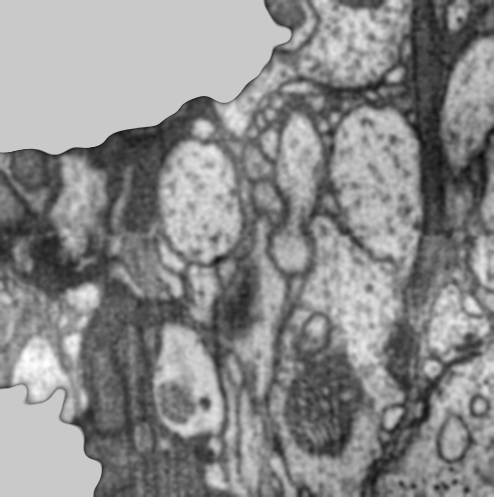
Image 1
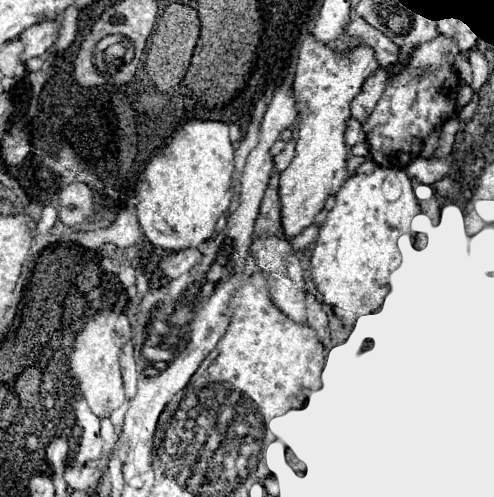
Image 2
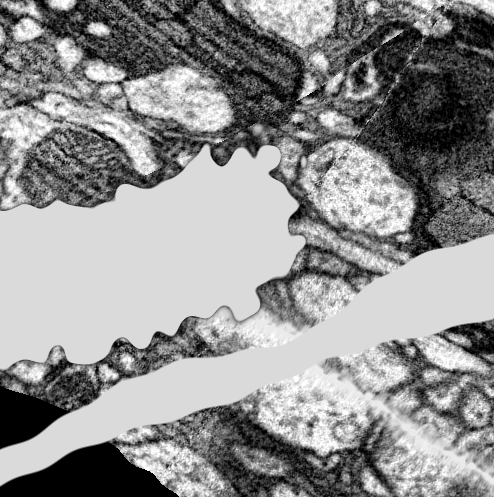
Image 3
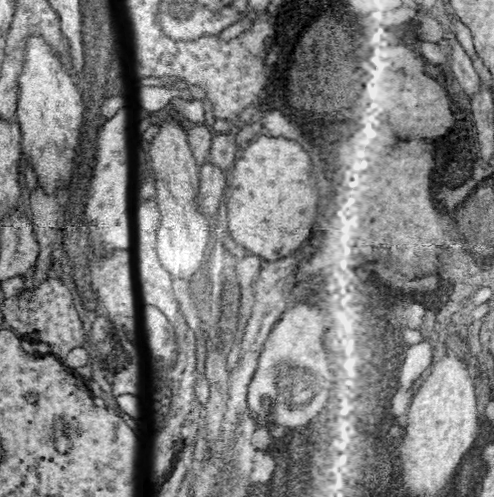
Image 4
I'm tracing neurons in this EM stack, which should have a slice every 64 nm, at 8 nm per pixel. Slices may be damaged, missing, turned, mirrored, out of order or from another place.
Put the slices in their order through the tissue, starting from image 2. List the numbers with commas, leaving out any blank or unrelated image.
2, 3, 1, 4

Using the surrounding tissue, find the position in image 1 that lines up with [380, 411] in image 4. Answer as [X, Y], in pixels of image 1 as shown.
[97, 402]

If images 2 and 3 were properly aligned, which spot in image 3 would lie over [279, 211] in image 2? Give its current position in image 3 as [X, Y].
[319, 277]

